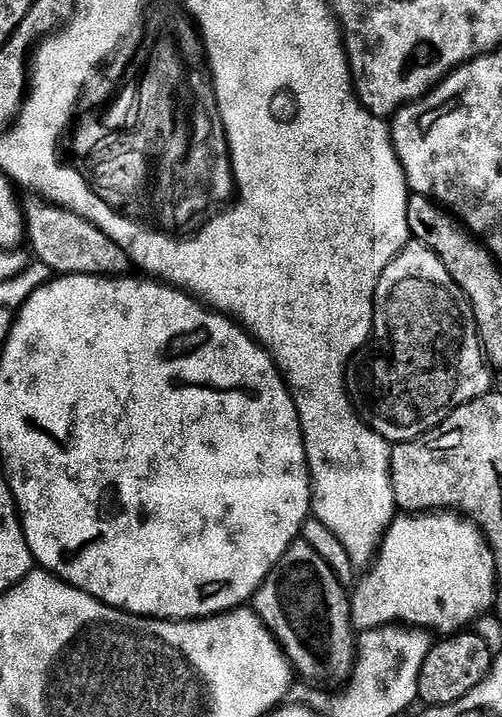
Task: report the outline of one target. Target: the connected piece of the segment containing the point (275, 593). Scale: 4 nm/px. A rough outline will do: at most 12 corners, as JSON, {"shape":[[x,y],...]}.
{"shape":[[297,539],[254,611],[297,673],[347,685],[349,589]]}

